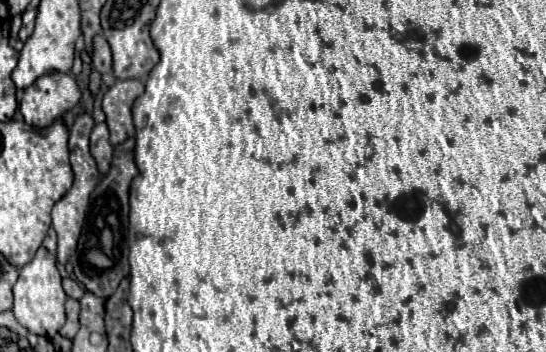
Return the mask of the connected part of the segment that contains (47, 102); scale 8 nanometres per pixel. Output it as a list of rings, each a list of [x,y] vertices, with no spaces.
[[[49,73],[25,89],[21,113],[25,123],[37,129],[51,127],[81,99],[81,91],[69,73]]]

